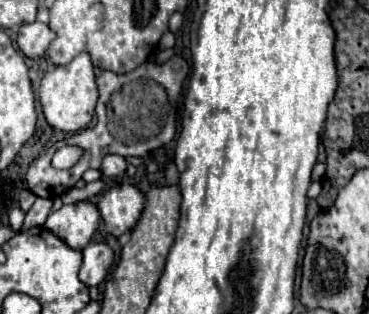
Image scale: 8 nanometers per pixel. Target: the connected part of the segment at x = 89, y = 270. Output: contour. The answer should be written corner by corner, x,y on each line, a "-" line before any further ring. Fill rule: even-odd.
89,242
85,246
85,260
79,272
81,282
87,286
97,286
105,280
111,264
113,264
113,248
105,242

